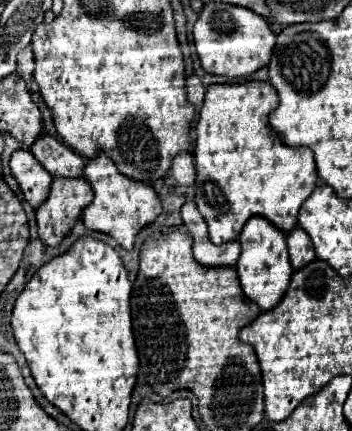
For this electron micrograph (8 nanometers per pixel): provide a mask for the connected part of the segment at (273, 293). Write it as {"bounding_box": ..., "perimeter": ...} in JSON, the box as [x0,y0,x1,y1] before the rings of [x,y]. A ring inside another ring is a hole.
{"bounding_box":[236,216,294,312],"perimeter":[[[254,216],[252,220],[248,220],[248,224],[244,226],[238,240],[242,244],[242,254],[240,254],[240,260],[236,264],[236,270],[240,276],[242,290],[244,290],[248,300],[252,300],[260,306],[262,312],[268,312],[270,308],[280,304],[282,296],[288,290],[290,278],[294,274],[294,270],[290,266],[290,258],[288,258],[286,234],[280,232],[274,224],[266,222],[264,218]]]}

